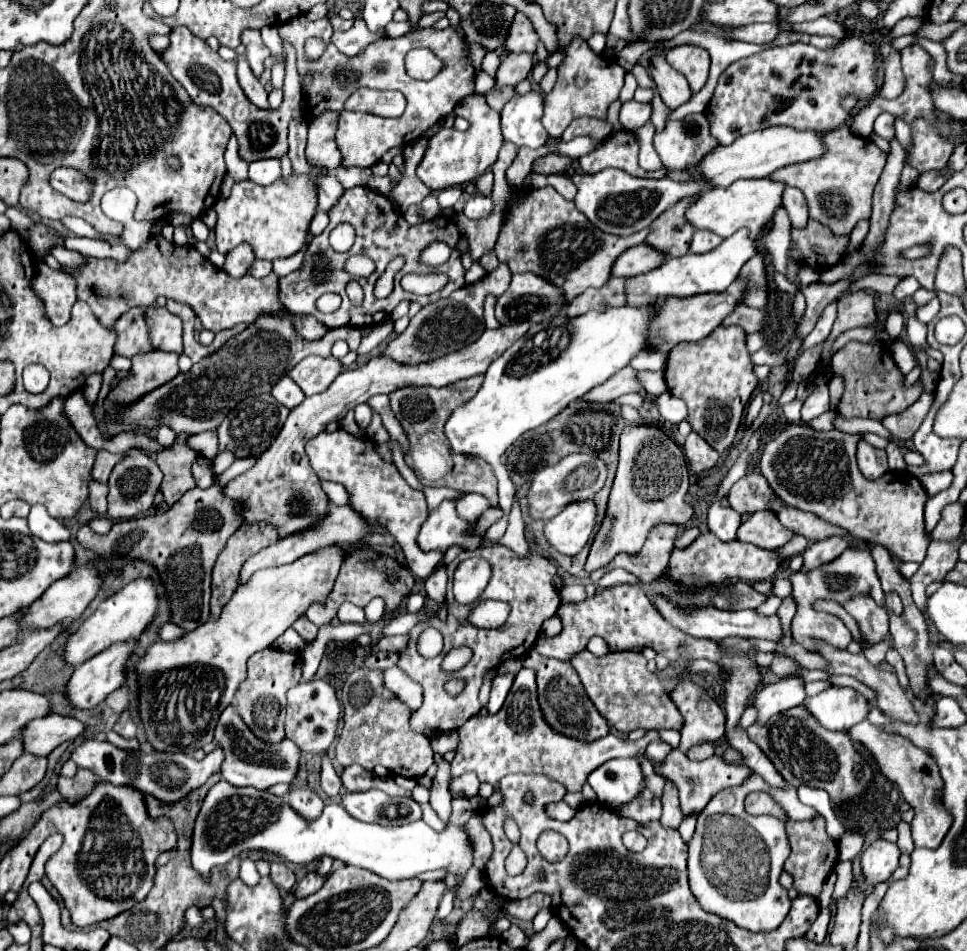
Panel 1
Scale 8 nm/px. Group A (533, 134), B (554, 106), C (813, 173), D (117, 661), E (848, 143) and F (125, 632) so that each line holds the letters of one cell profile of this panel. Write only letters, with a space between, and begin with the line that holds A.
A
B
C E
D
F

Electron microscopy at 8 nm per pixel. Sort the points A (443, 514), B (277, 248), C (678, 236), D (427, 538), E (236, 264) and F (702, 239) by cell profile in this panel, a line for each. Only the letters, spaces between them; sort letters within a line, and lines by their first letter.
A D
B
C
E
F

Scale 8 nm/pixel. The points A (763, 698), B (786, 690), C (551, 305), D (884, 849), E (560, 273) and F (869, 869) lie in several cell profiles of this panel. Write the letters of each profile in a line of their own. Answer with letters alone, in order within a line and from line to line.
A B
C
D F
E

